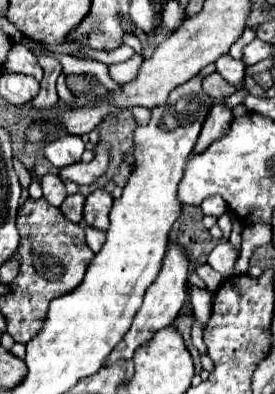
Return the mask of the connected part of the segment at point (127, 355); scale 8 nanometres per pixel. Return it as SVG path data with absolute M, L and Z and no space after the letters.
M170 241L168 243L168 253L164 255L164 261L162 261L162 267L160 267L160 273L158 273L156 281L148 287L148 293L144 295L144 303L142 303L140 311L136 313L130 331L124 335L124 341L120 341L120 345L116 345L116 349L112 351L112 357L108 361L104 361L104 367L112 365L116 361L122 361L122 359L132 359L134 351L140 345L144 345L156 331L168 327L174 321L174 317L178 315L180 307L188 299L186 275L188 275L188 259L186 259L186 253L184 253L184 249L178 243Z

